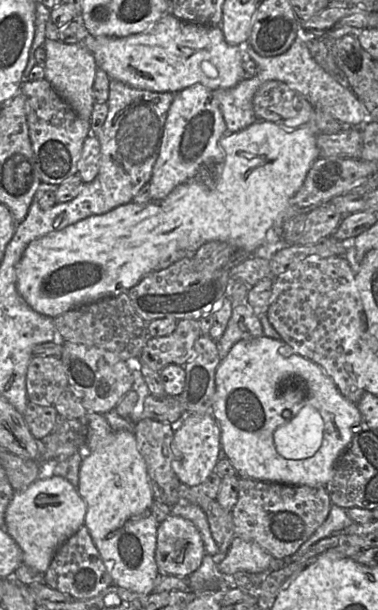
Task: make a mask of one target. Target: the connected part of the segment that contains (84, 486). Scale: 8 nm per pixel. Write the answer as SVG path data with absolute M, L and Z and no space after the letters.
M113 431L82 459L77 491L87 505L84 524L111 574L113 584L135 593L152 593L160 574L155 560L159 522L152 512L155 498L145 460L133 432Z

